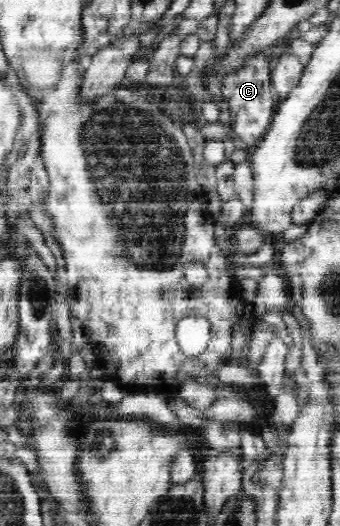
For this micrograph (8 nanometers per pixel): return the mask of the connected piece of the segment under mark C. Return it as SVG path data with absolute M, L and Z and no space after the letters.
M270 50L256 54L242 69L236 70L223 79L221 91L230 107L231 128L248 147L253 148L265 135L274 116L274 99L272 98L271 71L269 66Z

